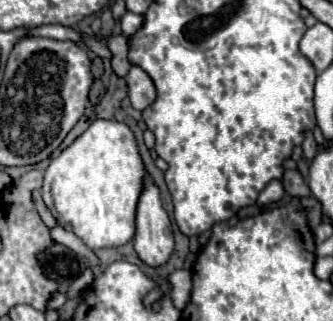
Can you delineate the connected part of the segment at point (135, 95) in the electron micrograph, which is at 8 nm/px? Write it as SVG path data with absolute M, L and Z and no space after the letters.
M132 66L130 68L130 72L126 74L126 84L128 84L130 102L132 102L132 106L136 110L144 110L156 100L154 82L140 66Z

